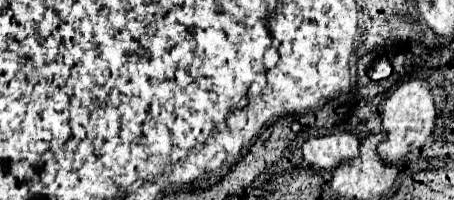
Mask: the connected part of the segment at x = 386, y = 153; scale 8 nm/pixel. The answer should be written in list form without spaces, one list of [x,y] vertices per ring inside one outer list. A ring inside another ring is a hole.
[[[408,80],[402,82],[386,100],[384,112],[382,112],[382,128],[386,132],[386,140],[378,146],[378,156],[386,166],[398,164],[410,150],[420,148],[426,138],[432,134],[436,118],[434,100],[430,94],[430,86],[424,80]]]

